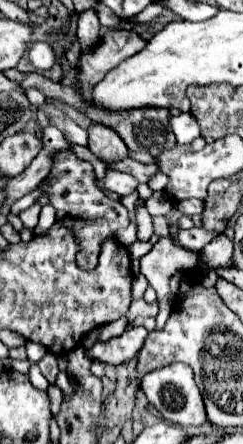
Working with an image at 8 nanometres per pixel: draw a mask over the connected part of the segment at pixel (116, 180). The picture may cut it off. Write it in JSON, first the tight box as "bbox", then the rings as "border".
{"bbox":[96,169,138,197],"border":[[[108,169],[106,175],[104,175],[104,179],[96,179],[96,183],[98,183],[100,189],[118,193],[120,197],[132,193],[138,187],[138,181],[132,175],[120,173],[120,171],[114,171],[114,169]]]}

